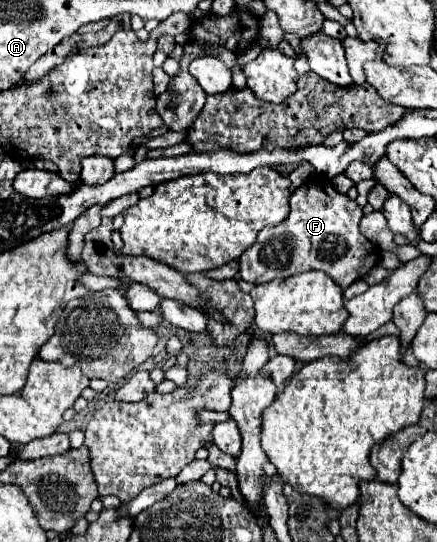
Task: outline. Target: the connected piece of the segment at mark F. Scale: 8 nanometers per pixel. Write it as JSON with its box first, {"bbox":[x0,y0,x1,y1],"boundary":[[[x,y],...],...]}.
{"bbox":[239,175,381,289],"boundary":[[[317,175],[293,191],[287,219],[275,227],[261,229],[257,241],[239,257],[241,279],[259,285],[319,269],[347,289],[351,283],[363,279],[381,257],[381,251],[359,231],[361,217],[363,209],[355,201],[339,193],[331,179]]]}

